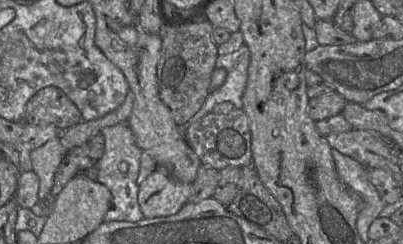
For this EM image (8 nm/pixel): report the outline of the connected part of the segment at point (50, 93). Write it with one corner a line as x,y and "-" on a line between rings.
55,86
36,92
27,102
25,124
31,126
54,125
64,131
82,121
81,112
66,94

